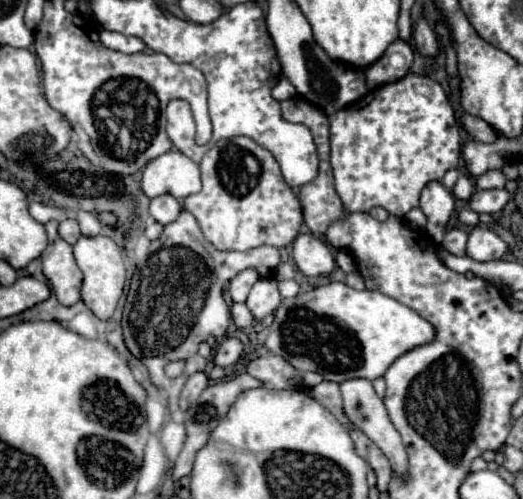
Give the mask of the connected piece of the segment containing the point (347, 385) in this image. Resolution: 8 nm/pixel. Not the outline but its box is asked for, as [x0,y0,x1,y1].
[341,377,407,475]

